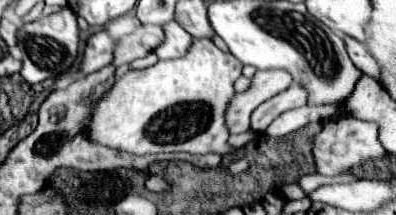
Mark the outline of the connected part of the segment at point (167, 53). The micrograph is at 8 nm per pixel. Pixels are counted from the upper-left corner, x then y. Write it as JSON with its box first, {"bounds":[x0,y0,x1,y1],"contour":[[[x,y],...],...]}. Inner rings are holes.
{"bounds":[156,21,192,59],"contour":[[[170,21],[168,25],[164,25],[164,33],[166,33],[166,39],[156,49],[156,55],[160,59],[178,59],[186,55],[186,51],[192,45],[192,35],[188,35],[186,29],[182,29],[176,21]]]}

